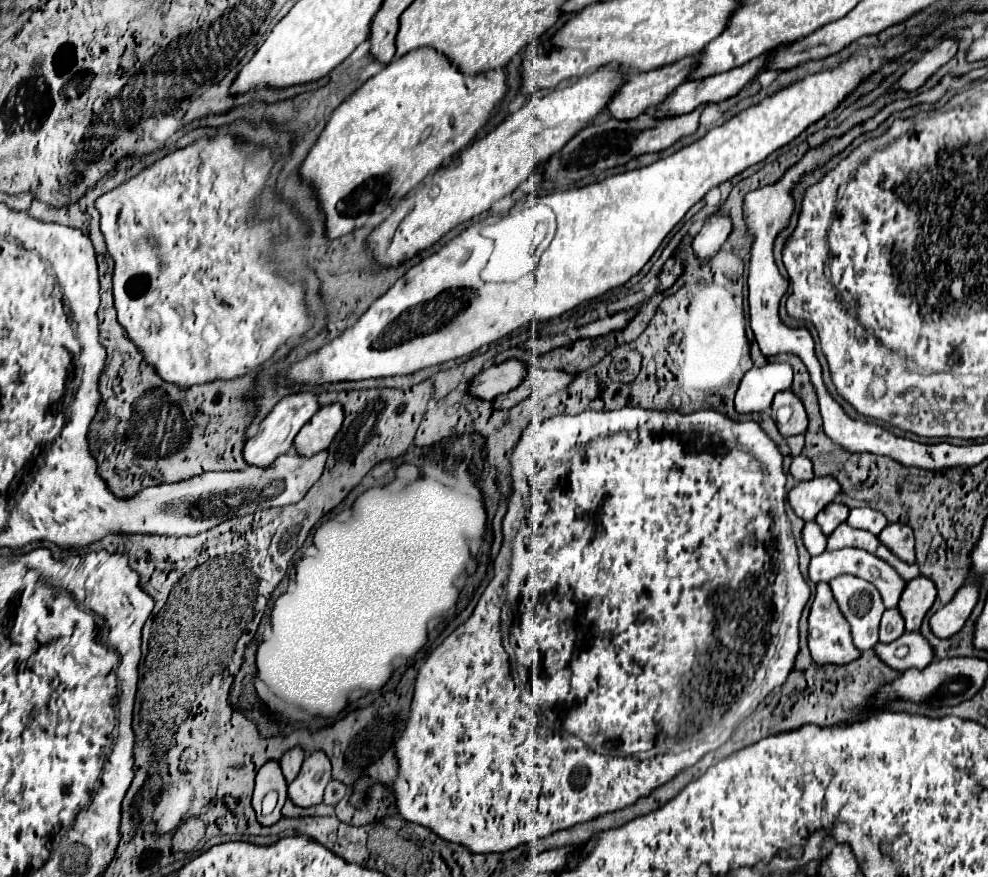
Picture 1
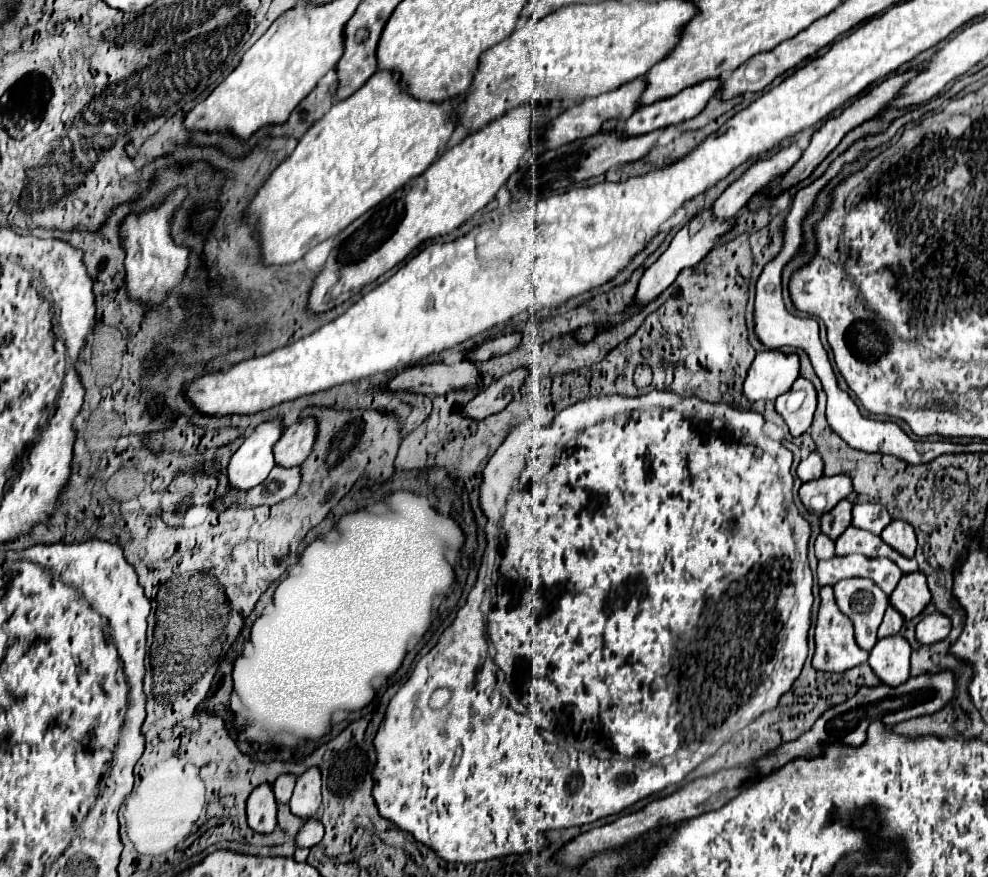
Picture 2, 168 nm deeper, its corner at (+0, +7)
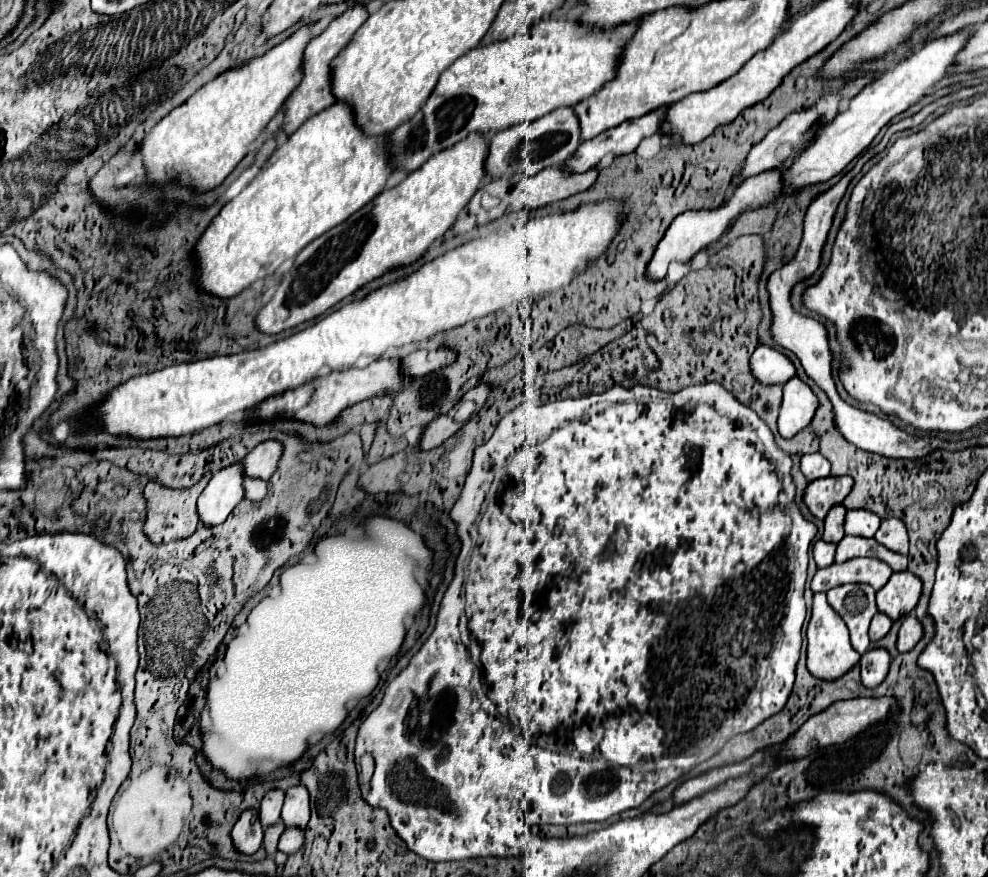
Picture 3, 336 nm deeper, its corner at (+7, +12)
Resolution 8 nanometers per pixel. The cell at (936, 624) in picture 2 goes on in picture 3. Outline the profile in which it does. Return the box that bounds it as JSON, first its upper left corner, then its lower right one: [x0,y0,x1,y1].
[898,614,924,652]

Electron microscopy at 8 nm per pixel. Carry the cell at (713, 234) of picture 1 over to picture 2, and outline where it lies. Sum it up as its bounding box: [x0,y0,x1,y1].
[713,143,801,217]

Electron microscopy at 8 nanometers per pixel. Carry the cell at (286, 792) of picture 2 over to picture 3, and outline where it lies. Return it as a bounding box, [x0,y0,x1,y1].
[260,788,284,828]

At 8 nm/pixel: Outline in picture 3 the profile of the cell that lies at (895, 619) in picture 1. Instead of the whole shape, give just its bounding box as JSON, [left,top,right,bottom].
[870,612,892,642]

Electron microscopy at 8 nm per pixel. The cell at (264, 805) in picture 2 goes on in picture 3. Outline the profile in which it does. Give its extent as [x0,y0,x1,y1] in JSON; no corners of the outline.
[232,808,264,854]

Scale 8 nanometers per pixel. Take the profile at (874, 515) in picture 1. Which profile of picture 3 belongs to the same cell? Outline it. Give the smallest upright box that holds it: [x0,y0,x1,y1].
[846,508,880,536]

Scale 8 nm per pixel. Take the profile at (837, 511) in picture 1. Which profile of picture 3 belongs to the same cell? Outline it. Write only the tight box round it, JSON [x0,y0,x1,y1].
[822,504,846,544]

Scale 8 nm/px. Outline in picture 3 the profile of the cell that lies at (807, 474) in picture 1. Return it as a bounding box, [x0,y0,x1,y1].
[800,452,830,482]

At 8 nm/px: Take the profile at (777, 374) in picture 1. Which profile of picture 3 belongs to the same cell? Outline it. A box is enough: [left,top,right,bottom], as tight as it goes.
[750,344,796,386]

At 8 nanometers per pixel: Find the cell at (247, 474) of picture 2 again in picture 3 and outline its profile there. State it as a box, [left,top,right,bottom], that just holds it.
[198,460,244,526]

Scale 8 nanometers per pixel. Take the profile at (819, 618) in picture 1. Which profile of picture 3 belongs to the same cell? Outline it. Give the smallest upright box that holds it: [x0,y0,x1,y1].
[806,592,860,680]

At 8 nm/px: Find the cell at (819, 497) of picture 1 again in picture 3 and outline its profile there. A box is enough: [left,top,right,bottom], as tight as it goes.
[804,476,852,520]

